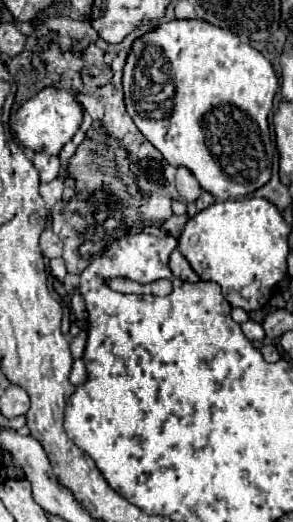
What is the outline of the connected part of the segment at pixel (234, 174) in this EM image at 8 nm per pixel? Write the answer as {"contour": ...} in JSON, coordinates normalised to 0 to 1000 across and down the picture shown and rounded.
{"contour":[[[700,38],[543,46],[536,57],[461,77],[420,134],[427,199],[461,241],[577,314],[645,322],[686,360],[727,372],[734,383],[850,375],[918,349],[925,310],[904,291],[904,264],[918,261],[911,222],[945,165],[945,142],[891,100],[829,84],[795,61]]]}

